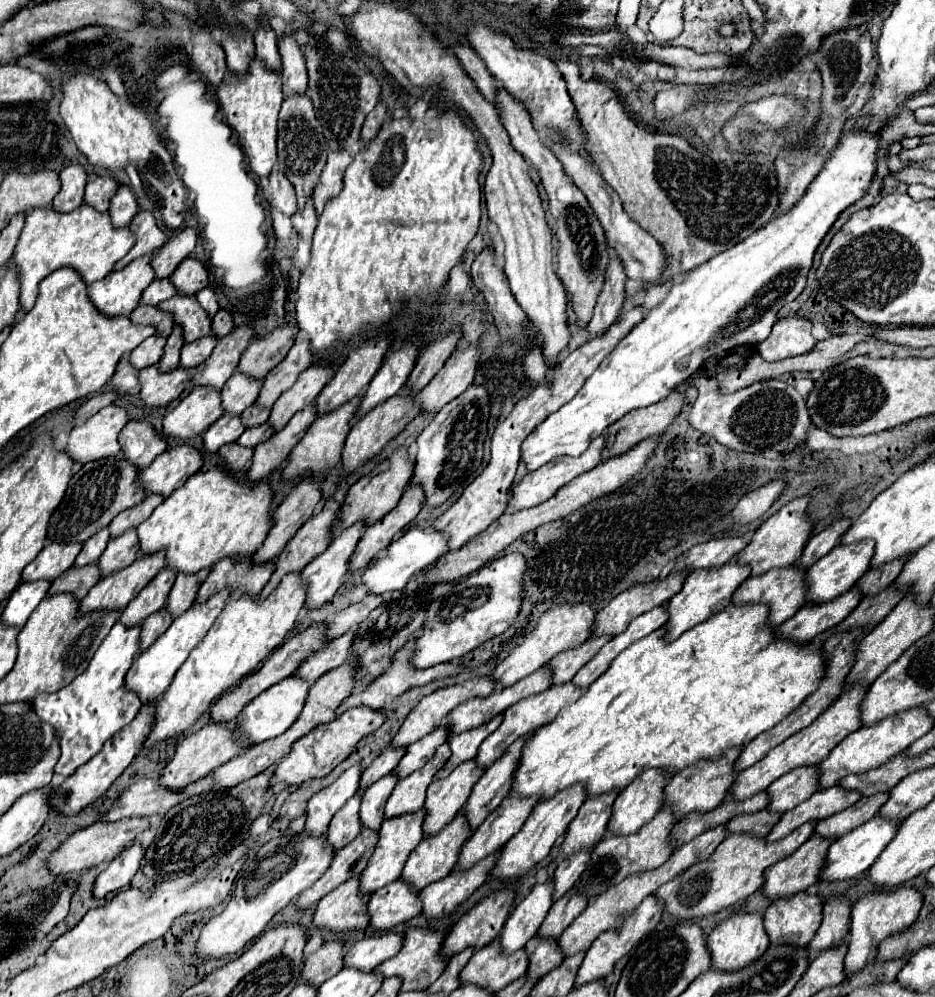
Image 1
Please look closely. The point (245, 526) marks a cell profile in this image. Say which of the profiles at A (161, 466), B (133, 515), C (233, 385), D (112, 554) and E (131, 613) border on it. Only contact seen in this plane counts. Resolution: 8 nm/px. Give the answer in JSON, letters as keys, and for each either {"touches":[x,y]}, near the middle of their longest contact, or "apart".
{"A":{"touches":[182,483]},"B":{"touches":[151,513]},"C":"apart","D":{"touches":[139,540]},"E":{"touches":[171,568]}}

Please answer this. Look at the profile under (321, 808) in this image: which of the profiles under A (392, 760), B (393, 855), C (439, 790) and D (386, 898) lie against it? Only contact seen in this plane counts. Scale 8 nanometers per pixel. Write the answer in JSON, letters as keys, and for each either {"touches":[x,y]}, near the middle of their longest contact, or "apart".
{"A":{"touches":[360,779]},"B":"apart","C":"apart","D":"apart"}

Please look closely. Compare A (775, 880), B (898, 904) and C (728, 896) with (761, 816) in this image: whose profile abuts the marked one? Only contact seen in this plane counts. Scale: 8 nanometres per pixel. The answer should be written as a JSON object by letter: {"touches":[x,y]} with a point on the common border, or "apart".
{"A":"apart","B":"apart","C":{"touches":[747,832]}}

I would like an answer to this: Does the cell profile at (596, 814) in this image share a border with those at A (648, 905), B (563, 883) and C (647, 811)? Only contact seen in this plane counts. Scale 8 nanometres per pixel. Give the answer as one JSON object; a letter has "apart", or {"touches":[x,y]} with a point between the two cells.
{"A":"apart","B":{"touches":[576,852]},"C":{"touches":[611,812]}}

